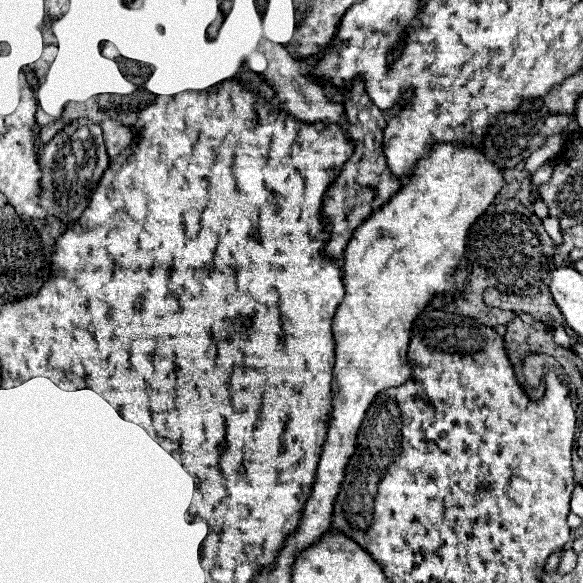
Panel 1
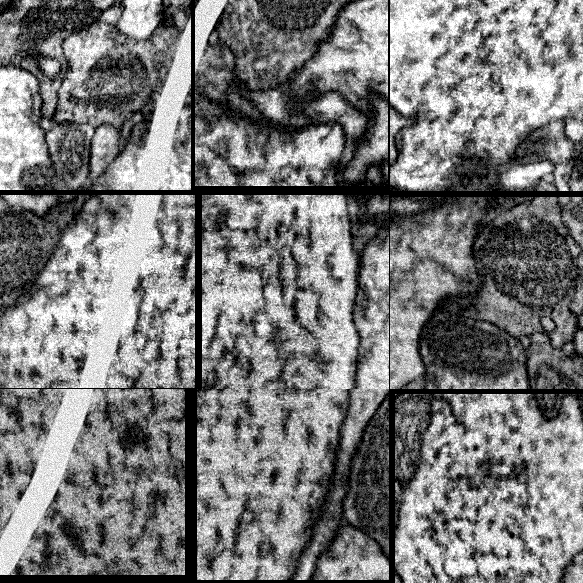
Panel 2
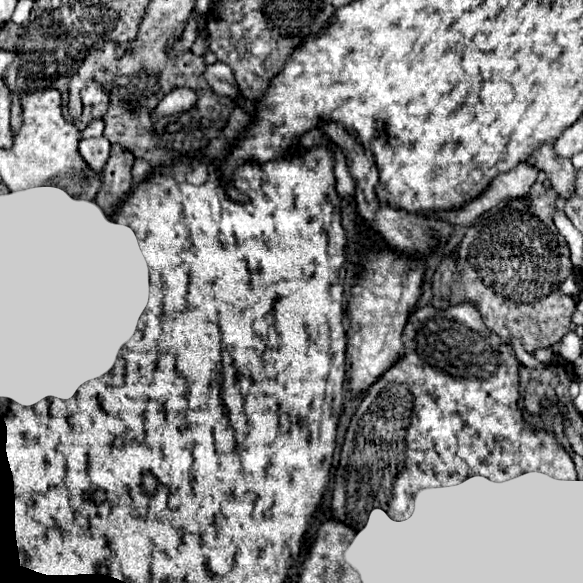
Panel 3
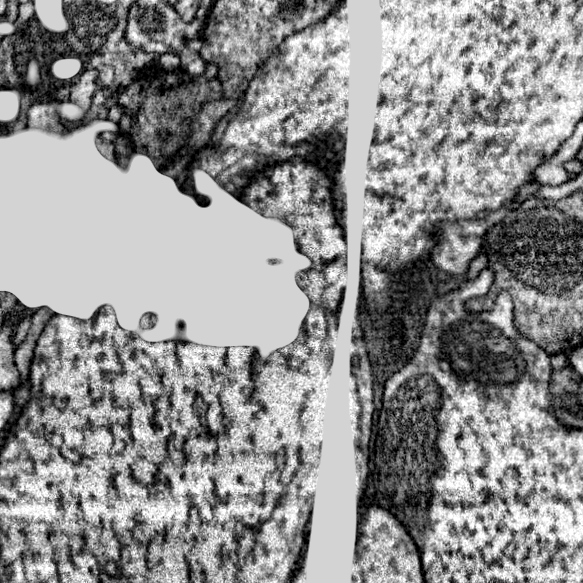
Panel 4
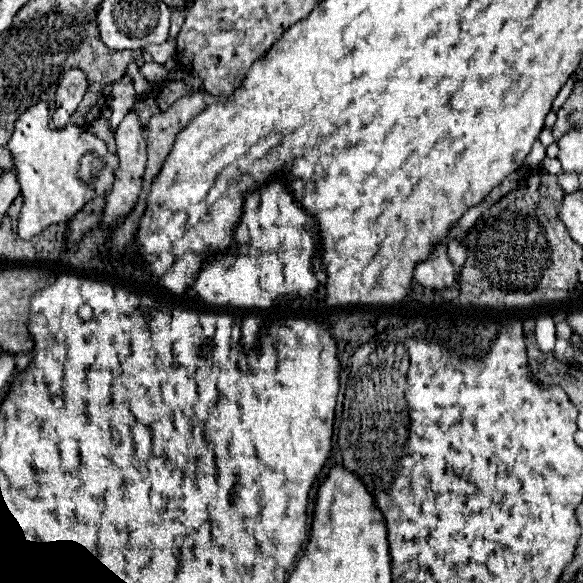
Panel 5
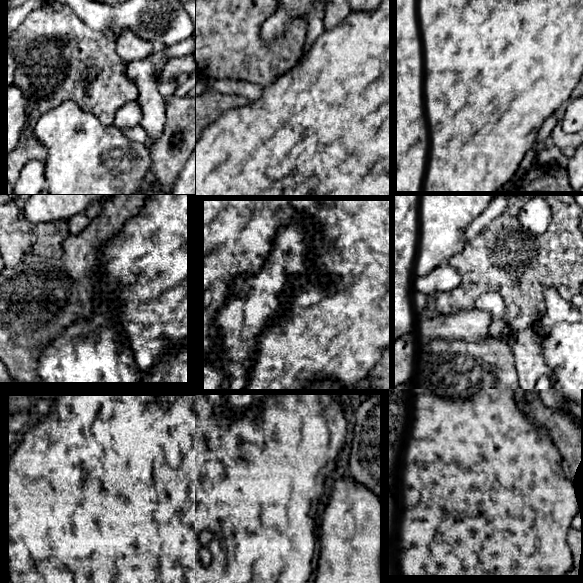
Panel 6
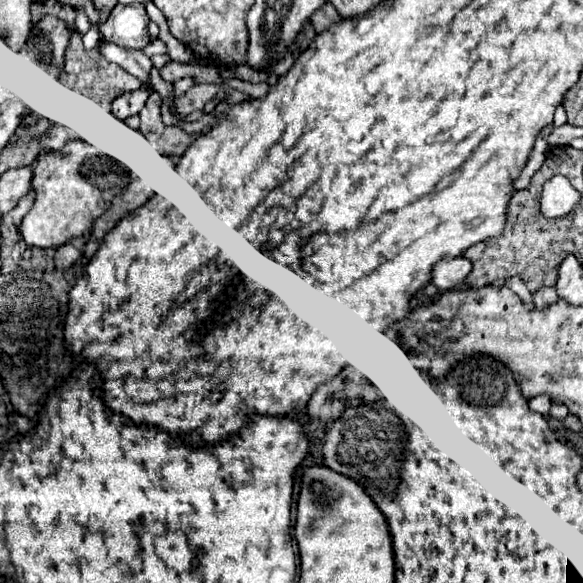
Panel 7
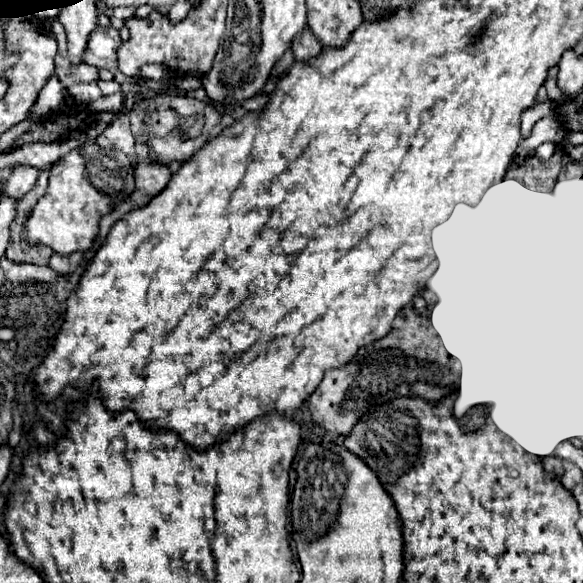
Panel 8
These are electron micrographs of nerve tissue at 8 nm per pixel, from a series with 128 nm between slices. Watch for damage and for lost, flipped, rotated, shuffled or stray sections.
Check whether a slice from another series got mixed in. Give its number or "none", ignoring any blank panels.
none

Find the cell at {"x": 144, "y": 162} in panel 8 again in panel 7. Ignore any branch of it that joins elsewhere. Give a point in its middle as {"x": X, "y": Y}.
{"x": 141, "y": 191}

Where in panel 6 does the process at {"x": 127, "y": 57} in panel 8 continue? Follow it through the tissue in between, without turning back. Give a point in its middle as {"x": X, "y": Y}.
{"x": 224, "y": 40}

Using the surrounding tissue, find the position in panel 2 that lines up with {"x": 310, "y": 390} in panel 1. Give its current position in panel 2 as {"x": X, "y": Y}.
{"x": 322, "y": 390}

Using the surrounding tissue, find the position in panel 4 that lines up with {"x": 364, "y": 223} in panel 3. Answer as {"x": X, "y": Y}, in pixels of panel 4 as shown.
{"x": 385, "y": 220}

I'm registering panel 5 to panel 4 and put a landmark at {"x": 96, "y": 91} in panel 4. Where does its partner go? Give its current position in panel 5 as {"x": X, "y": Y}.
{"x": 82, "y": 89}

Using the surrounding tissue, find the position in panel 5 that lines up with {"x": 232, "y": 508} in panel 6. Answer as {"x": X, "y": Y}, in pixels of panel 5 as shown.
{"x": 230, "y": 483}

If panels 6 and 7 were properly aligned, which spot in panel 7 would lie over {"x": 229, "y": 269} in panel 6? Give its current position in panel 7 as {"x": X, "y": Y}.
{"x": 197, "y": 275}

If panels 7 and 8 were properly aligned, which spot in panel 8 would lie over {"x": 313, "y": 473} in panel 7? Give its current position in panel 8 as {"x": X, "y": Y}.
{"x": 319, "y": 468}

